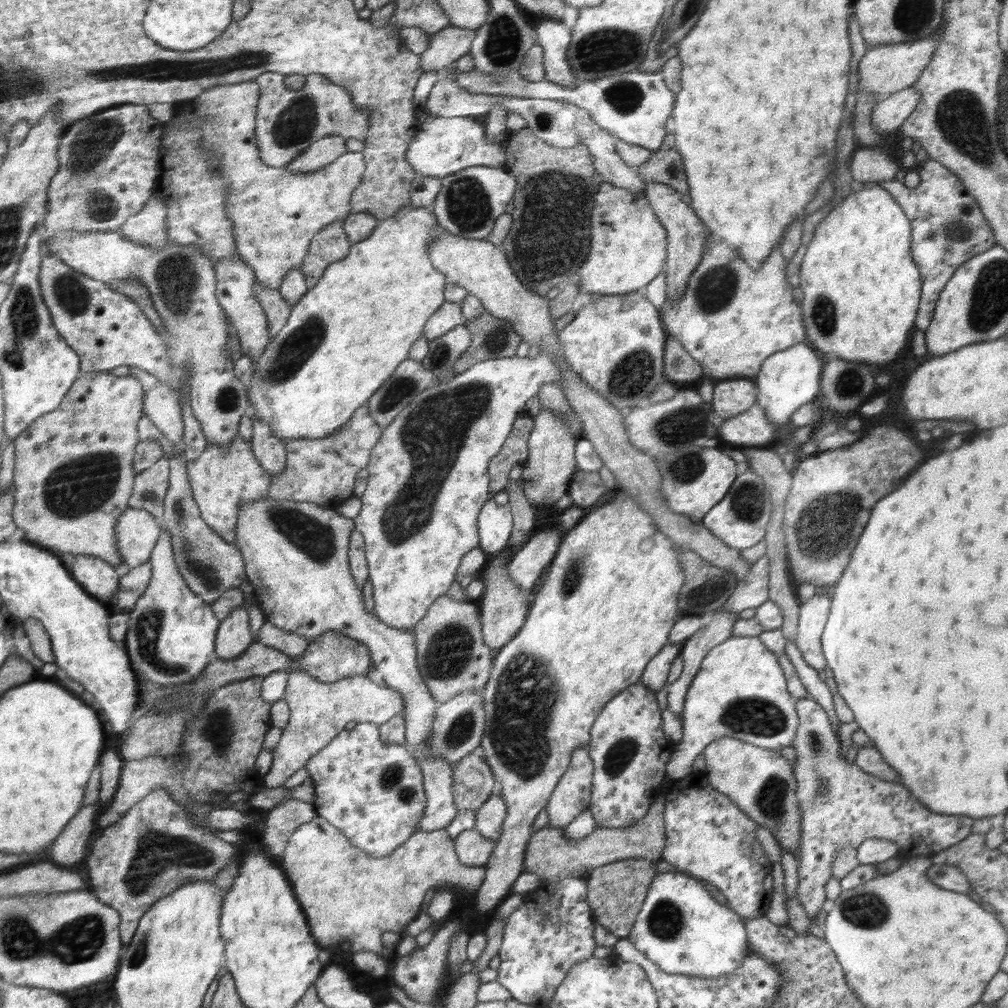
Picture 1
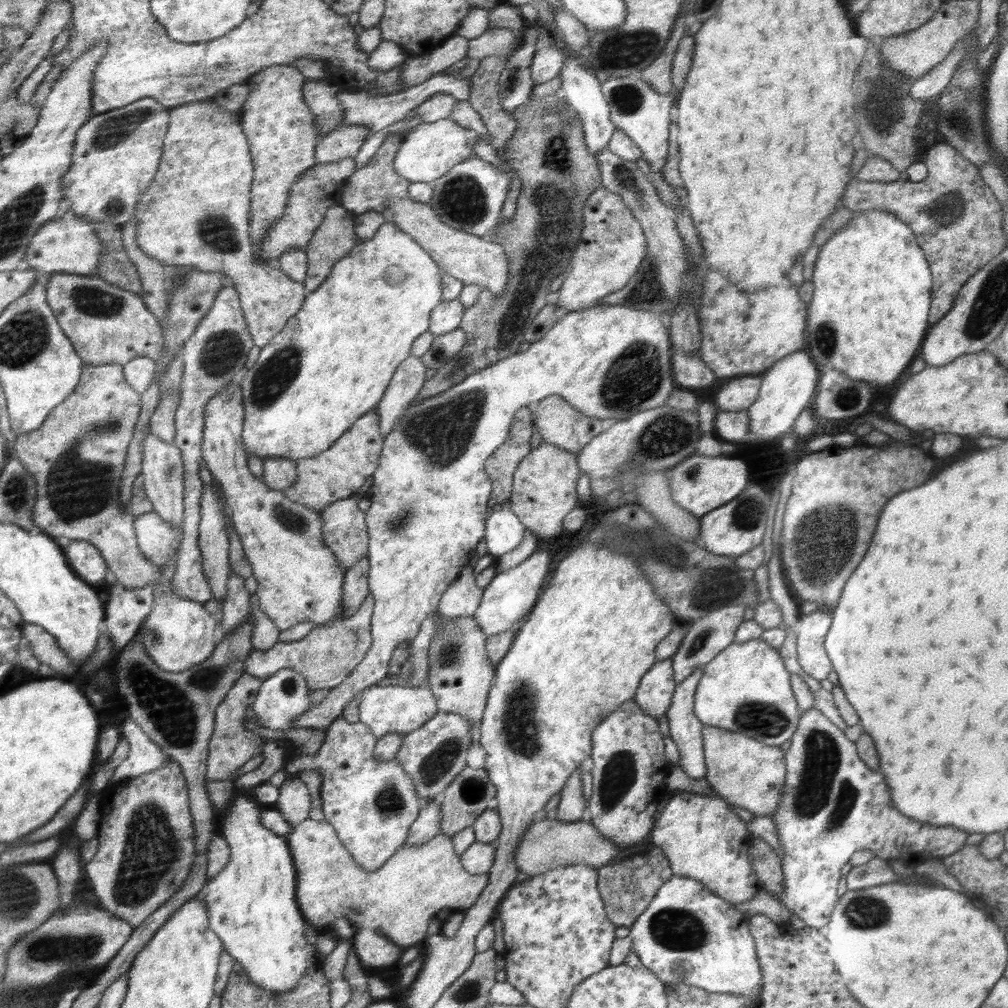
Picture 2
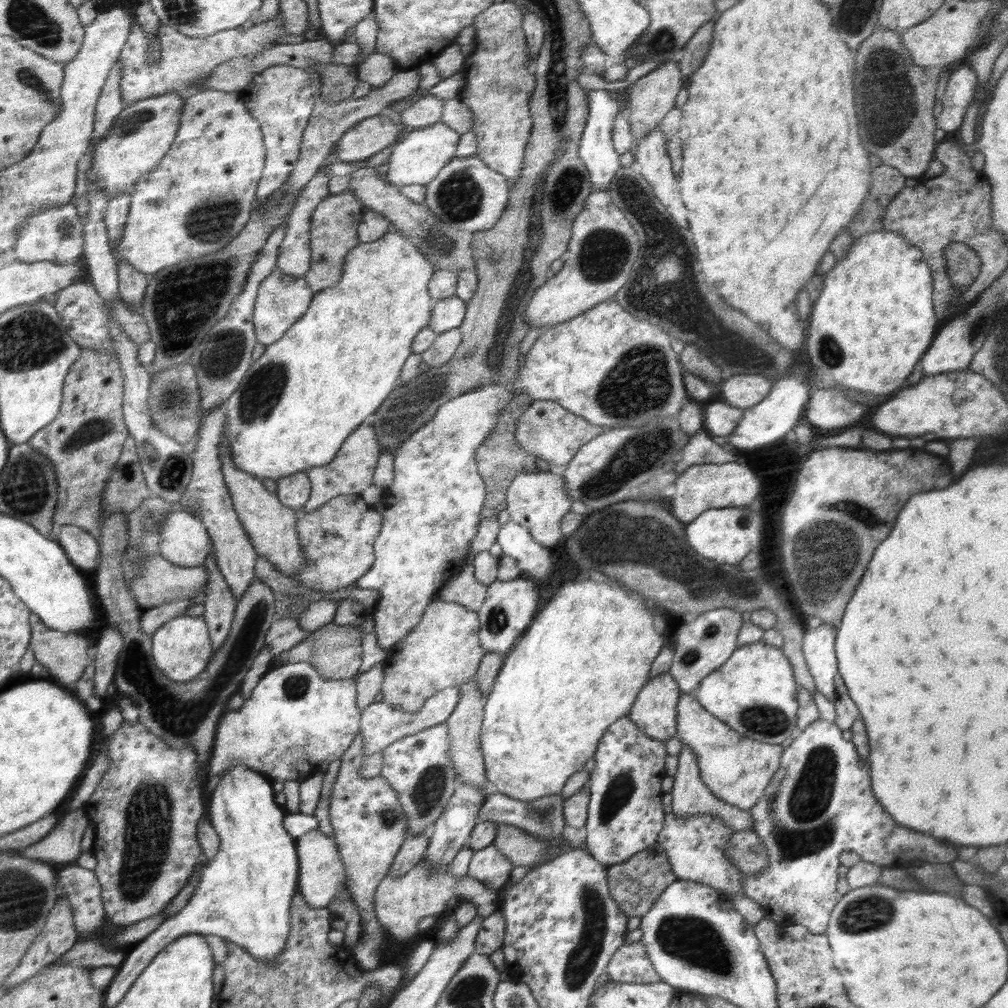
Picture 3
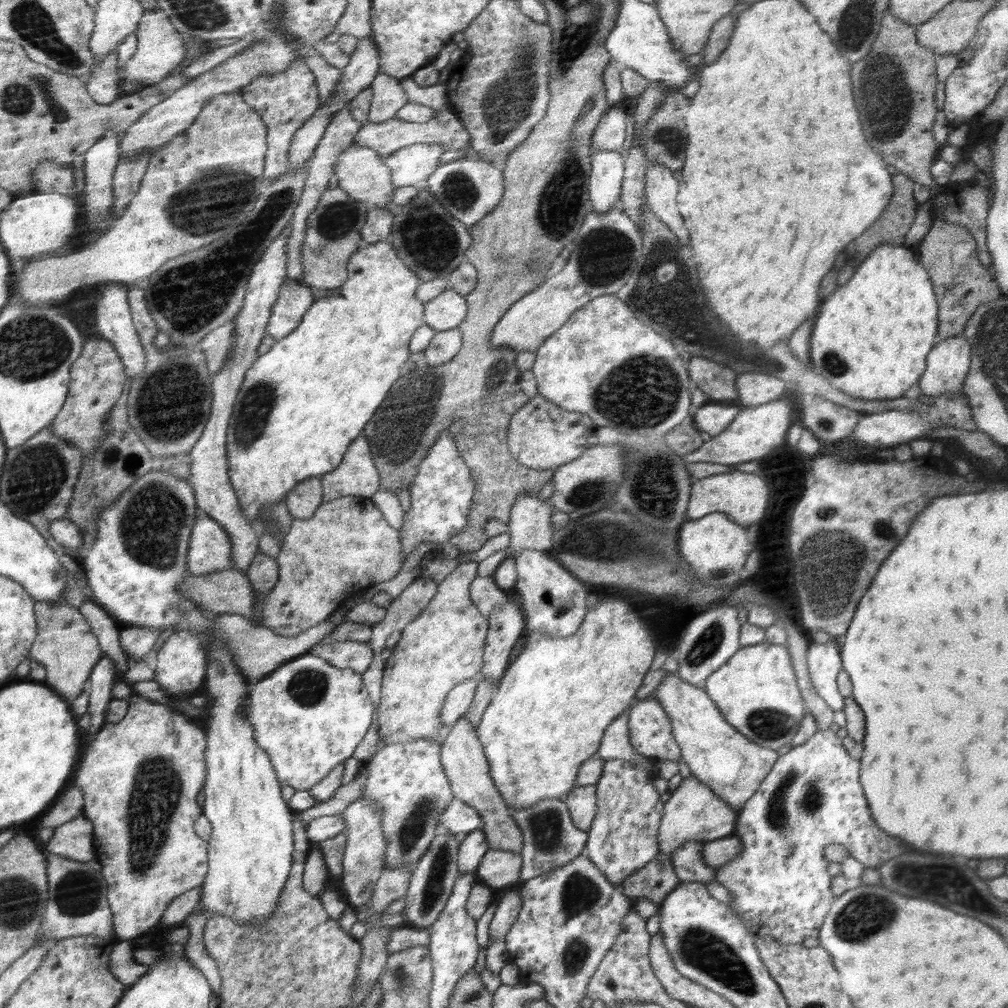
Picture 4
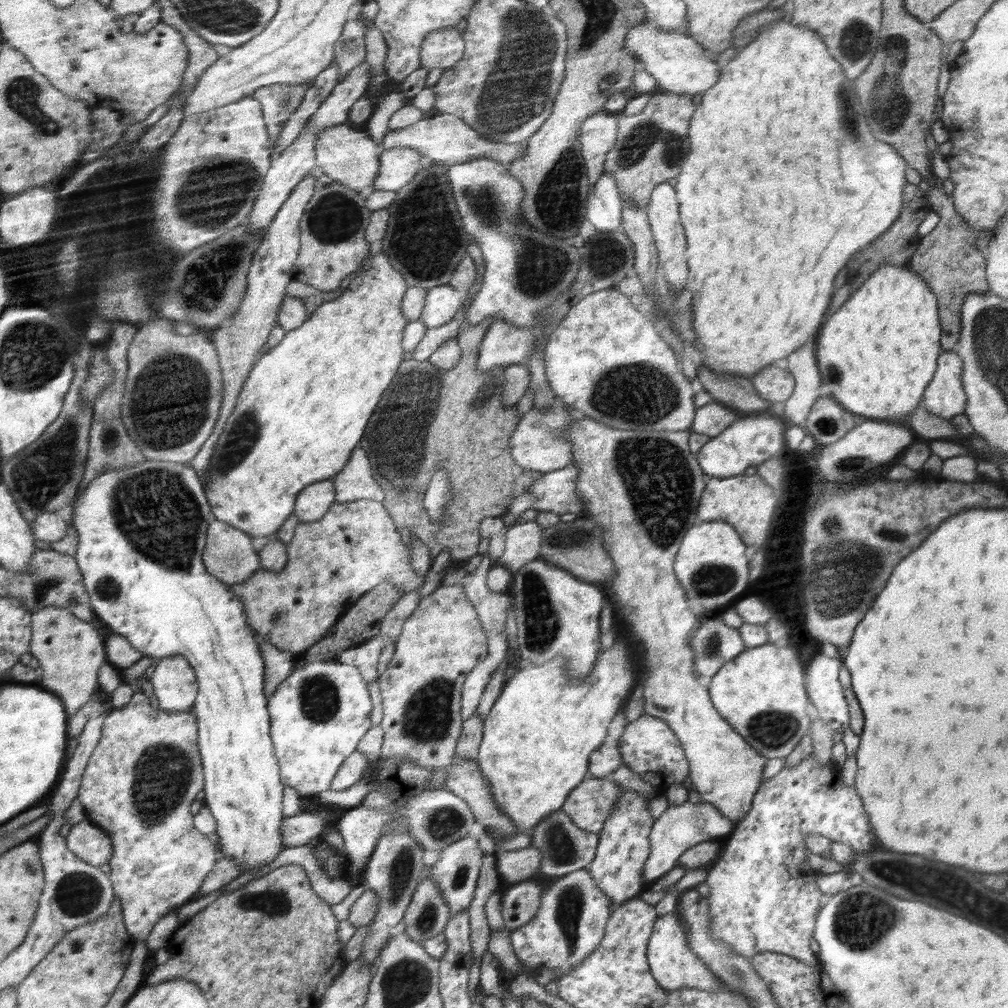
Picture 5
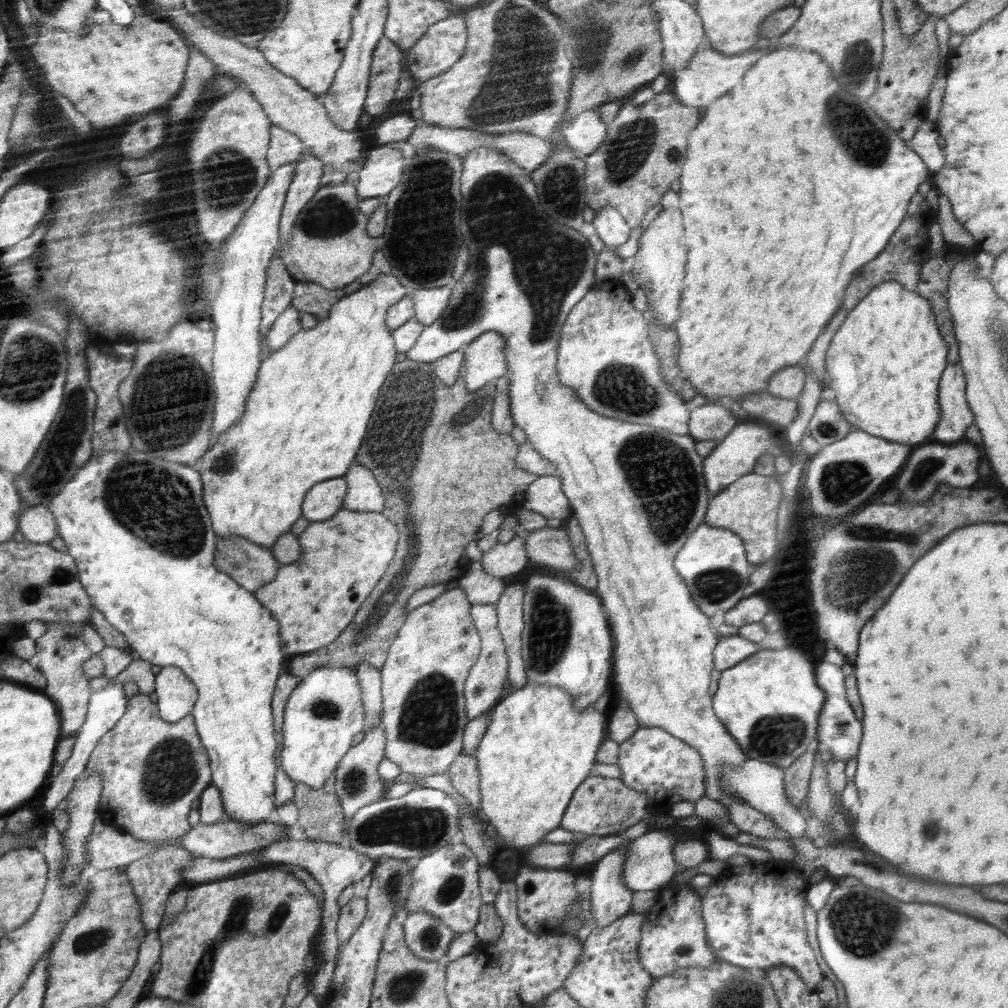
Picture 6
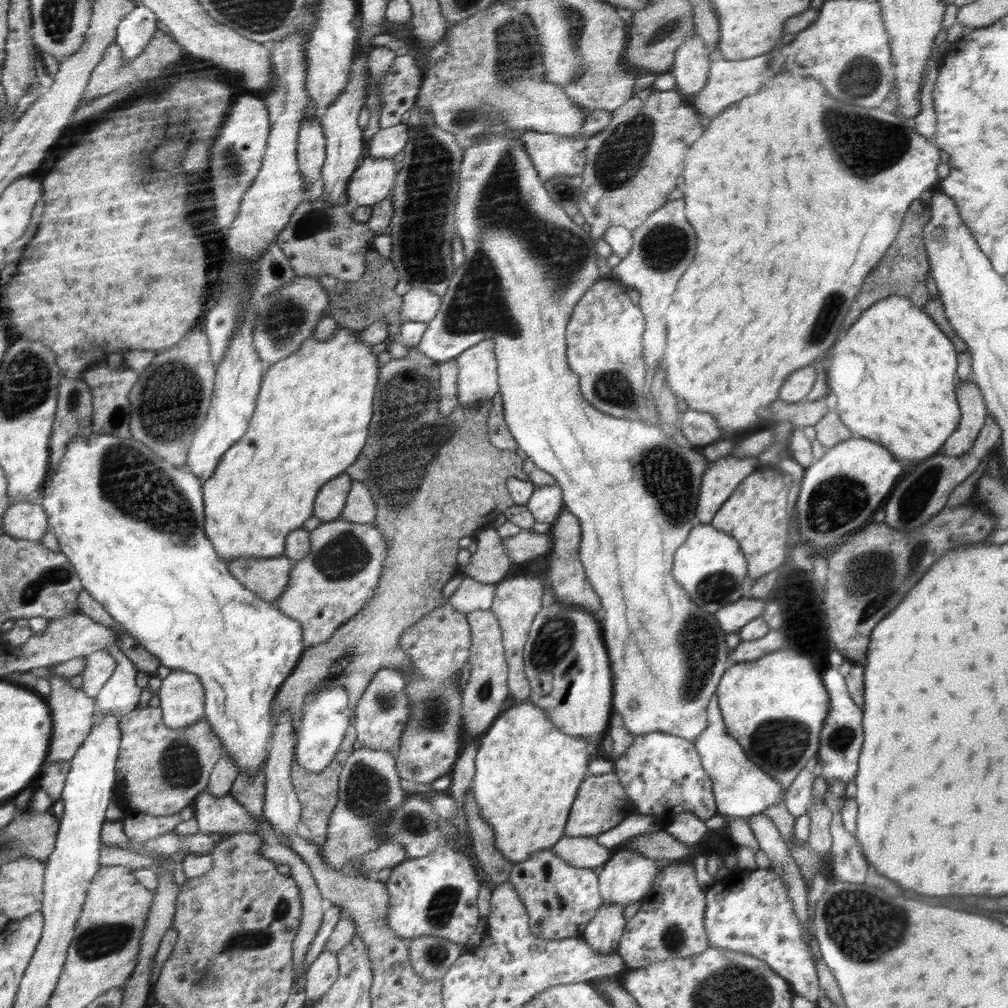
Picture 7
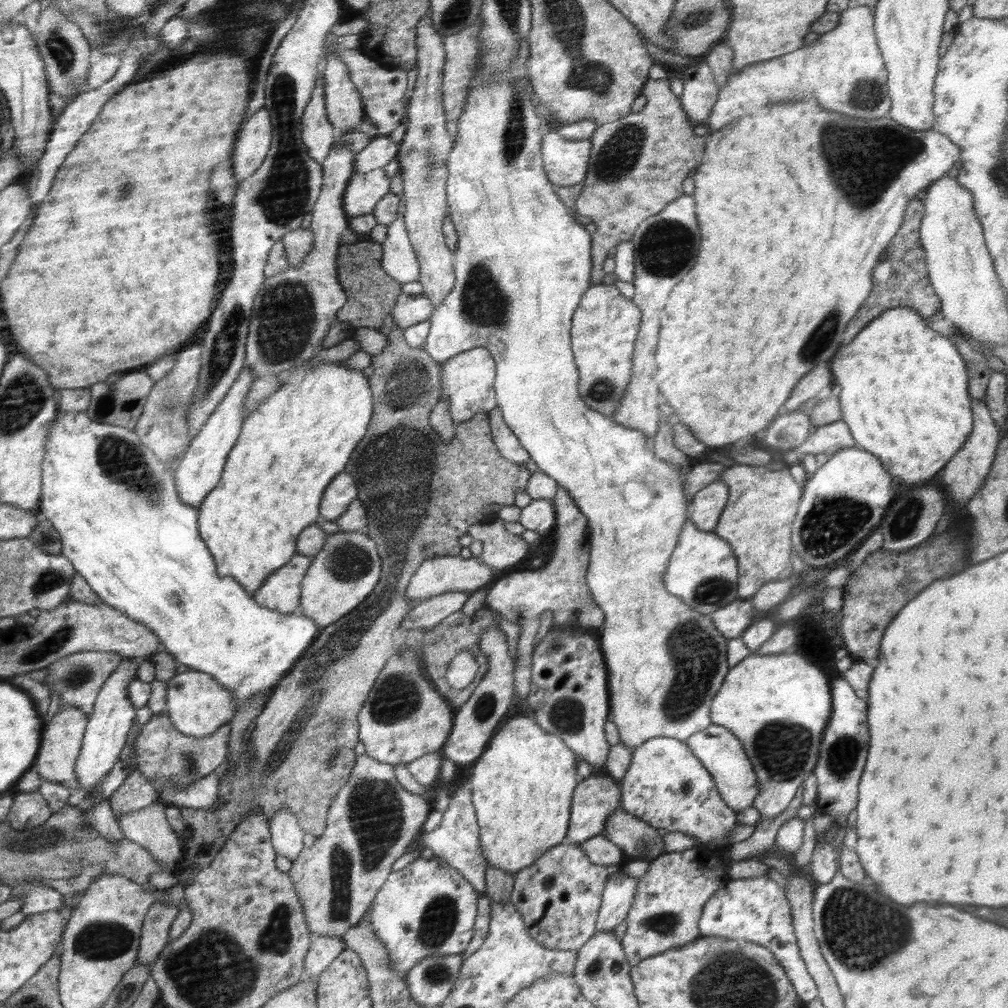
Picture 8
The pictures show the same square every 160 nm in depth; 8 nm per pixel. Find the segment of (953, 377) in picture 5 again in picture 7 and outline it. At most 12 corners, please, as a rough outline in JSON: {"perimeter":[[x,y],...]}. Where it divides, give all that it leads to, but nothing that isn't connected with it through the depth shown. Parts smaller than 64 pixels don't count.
{"perimeter":[[972,381],[955,393],[961,417],[940,450],[959,457],[971,449],[988,417]]}

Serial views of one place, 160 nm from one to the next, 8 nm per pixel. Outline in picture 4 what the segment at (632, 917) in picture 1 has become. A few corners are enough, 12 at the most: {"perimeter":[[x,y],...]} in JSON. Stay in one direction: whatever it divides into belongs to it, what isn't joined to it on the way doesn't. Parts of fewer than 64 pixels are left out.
{"perimeter":[[659,850],[620,887],[632,904],[659,906],[679,883],[671,857]]}

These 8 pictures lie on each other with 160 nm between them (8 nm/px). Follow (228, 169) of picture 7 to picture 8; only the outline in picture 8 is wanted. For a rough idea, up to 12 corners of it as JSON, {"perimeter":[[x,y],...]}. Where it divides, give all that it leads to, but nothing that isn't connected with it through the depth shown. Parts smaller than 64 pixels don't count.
{"perimeter":[[264,107],[248,118],[232,158],[239,183],[271,148],[274,124]]}

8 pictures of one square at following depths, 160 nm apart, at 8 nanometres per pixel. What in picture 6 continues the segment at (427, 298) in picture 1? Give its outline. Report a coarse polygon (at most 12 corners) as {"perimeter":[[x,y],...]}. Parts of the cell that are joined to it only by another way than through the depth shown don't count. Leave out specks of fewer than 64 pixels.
{"perimeter":[[394,275],[262,362],[194,465],[218,539],[271,548],[354,465],[397,363]]}

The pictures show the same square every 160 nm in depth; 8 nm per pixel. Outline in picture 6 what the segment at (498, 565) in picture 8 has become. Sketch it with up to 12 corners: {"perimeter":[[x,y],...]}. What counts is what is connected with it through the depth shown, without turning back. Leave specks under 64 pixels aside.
{"perimeter":[[546,526],[528,534],[530,560],[557,570],[579,564],[568,532]]}

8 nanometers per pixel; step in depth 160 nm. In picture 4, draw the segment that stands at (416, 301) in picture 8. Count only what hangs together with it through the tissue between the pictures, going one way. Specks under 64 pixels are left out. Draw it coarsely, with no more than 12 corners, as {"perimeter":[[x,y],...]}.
{"perimeter":[[448,288],[425,306],[436,332],[456,329],[469,311],[466,296]]}

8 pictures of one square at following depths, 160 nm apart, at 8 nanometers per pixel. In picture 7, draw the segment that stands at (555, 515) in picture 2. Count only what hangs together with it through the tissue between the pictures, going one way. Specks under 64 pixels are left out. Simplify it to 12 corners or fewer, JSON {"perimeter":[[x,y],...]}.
{"perimeter":[[490,525],[473,539],[476,552],[460,575],[503,581],[513,562]]}

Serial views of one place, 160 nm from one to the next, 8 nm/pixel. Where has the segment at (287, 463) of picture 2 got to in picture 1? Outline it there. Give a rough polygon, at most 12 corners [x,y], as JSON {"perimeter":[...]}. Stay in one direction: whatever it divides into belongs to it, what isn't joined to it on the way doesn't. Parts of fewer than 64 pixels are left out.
{"perimeter":[[252,420],[251,449],[270,476],[287,470],[286,443]]}

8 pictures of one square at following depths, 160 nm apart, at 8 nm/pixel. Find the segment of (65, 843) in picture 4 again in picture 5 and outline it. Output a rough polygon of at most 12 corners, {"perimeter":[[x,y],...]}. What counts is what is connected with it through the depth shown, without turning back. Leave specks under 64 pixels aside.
{"perimeter":[[86,818],[71,826],[67,846],[99,867],[110,837]]}

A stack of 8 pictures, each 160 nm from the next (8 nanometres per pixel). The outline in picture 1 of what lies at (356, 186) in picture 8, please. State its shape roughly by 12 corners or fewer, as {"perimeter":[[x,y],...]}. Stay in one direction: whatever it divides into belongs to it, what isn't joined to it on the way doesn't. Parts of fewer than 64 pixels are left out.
{"perimeter":[[472,117],[420,126],[407,150],[416,173],[442,178],[471,166],[503,167]]}

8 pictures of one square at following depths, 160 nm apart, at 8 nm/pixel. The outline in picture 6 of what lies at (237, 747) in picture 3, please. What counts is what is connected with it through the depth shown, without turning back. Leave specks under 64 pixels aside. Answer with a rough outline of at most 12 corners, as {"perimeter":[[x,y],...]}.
{"perimeter":[[354,670],[299,679],[281,769],[322,788],[365,730]]}

